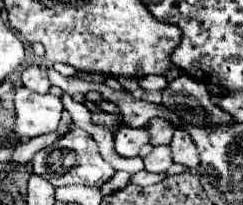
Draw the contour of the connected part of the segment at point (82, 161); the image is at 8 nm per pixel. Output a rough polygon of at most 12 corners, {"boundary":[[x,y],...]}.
{"boundary":[[70,129],[32,159],[54,187],[114,177],[96,141]]}

